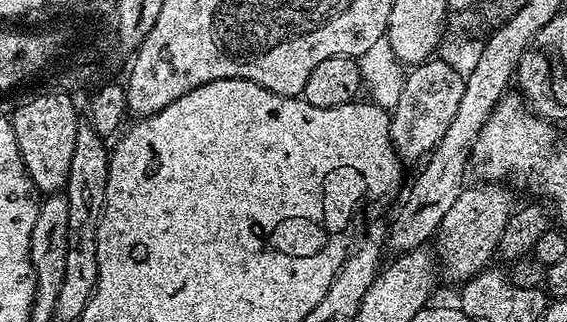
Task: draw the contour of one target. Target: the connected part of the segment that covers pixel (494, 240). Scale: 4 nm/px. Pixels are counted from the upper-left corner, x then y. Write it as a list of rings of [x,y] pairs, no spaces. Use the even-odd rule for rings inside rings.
[[[501,183],[470,184],[461,192],[459,199],[443,215],[443,223],[435,238],[436,256],[440,268],[456,283],[464,283],[477,273],[490,268],[493,255],[498,252],[500,239],[503,238],[504,228],[515,210],[513,197]]]

